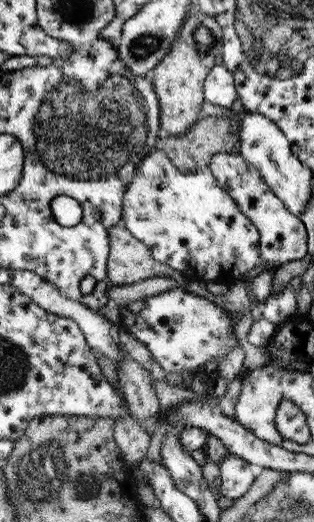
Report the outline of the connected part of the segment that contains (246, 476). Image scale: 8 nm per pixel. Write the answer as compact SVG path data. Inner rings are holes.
M228 453L220 461L220 491L226 498L234 501L248 492L252 482L259 474L259 468L246 459Z

